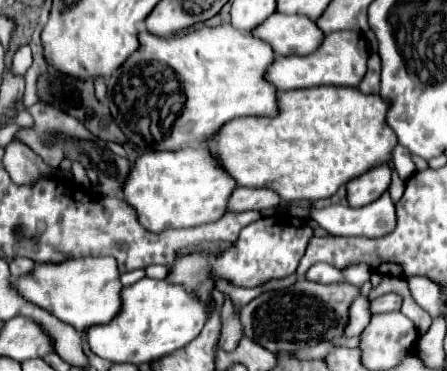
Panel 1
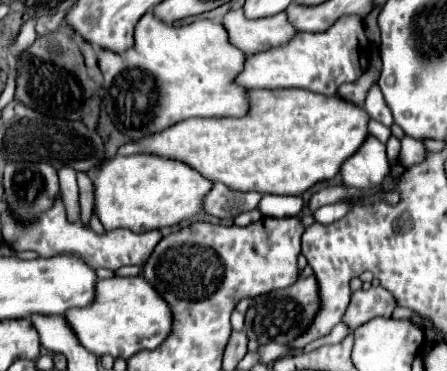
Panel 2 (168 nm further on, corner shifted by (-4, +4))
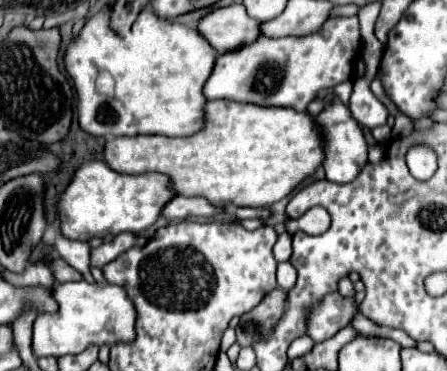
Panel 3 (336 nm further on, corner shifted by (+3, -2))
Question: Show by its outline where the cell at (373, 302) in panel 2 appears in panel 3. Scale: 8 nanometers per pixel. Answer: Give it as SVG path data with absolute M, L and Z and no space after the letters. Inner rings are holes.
M339 292L329 294L325 296L325 302L311 310L307 336L311 336L315 342L325 342L327 338L333 338L333 334L337 334L341 328L351 326L351 320L357 312L359 304L355 298L345 298Z

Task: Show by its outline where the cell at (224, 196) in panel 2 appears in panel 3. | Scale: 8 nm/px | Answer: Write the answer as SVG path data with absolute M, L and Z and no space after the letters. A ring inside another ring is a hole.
M175 196L163 210L163 216L169 220L185 220L185 218L195 218L195 216L205 216L211 218L215 214L221 214L223 208L213 206L209 200L203 196Z

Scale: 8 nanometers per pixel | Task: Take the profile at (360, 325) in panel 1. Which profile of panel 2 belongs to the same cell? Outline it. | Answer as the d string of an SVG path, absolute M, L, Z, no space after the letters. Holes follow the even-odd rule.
M338 324L336 328L332 328L332 330L330 330L330 334L326 334L326 336L322 336L322 338L318 338L318 340L314 340L314 342L306 344L306 346L302 348L302 352L312 352L312 350L316 350L316 348L320 348L320 346L336 344L336 342L340 342L348 332L350 332L350 330L348 330L344 324Z

